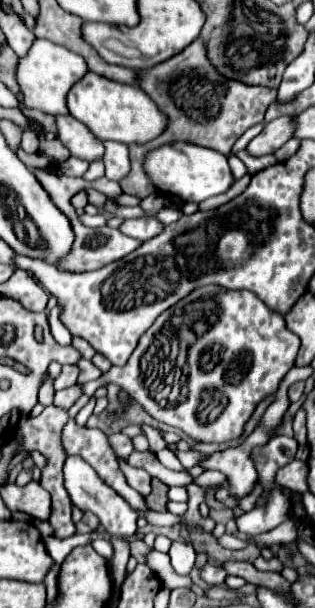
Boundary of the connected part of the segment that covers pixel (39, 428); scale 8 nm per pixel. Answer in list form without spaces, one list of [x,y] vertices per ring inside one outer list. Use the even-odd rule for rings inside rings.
[[[48,405],[38,417],[32,417],[32,419],[20,423],[20,431],[24,435],[24,447],[28,451],[32,451],[32,449],[40,451],[47,458],[47,465],[52,465],[44,467],[42,473],[44,474],[48,470],[52,471],[52,483],[64,483],[62,467],[64,467],[64,461],[66,461],[68,455],[66,455],[66,451],[62,447],[62,427],[66,425],[66,421],[68,421],[68,413],[66,411],[62,411],[62,409],[54,407],[54,405]]]

